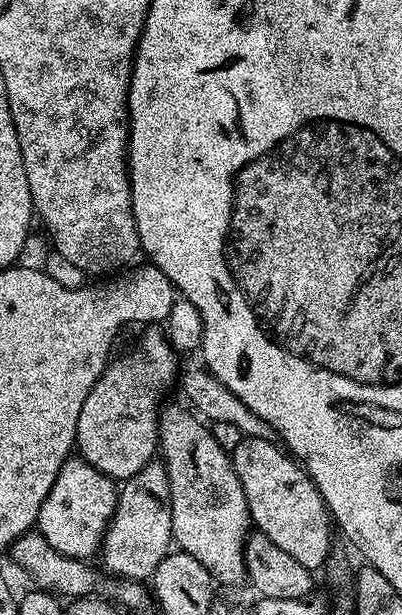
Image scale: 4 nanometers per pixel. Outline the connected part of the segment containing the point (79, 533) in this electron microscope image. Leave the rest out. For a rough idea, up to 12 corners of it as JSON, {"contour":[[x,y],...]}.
{"contour":[[83,457],[60,467],[37,532],[90,559],[118,502],[113,477]]}

